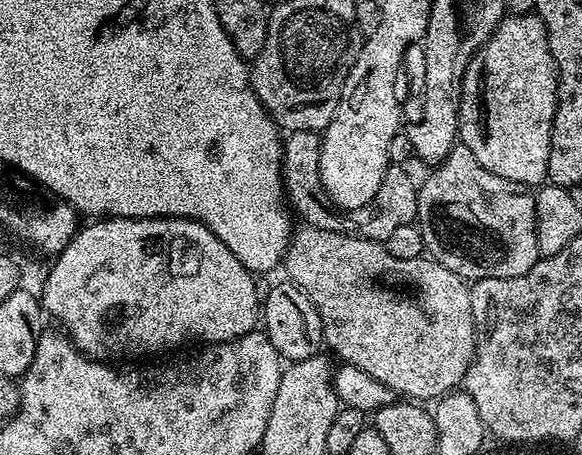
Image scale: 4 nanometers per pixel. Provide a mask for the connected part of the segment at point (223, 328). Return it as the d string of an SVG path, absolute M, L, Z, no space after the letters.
M106 217L104 220L93 220L90 226L82 225L78 229L77 234L67 244L67 248L63 248L60 254L56 255L52 259L53 267L49 270L49 275L45 278L45 287L39 290L39 301L43 307L44 313L49 314L58 322L56 325L60 327L66 338L77 347L81 353L86 354L88 358L95 358L98 360L114 360L113 358L141 358L144 354L157 354L160 350L173 350L176 346L181 346L184 342L201 342L197 344L212 344L215 342L230 342L236 338L241 338L244 334L252 334L258 329L259 326L259 315L263 310L263 302L259 297L259 290L257 294L257 282L254 275L250 272L247 267L237 259L235 252L231 252L231 248L227 248L227 244L223 244L223 240L219 240L212 234L208 228L201 222L196 222L190 218L110 218Z

